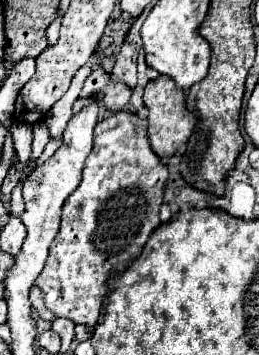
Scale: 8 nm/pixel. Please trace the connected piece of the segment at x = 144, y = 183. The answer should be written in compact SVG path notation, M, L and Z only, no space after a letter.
M120 110L96 124L94 146L90 156L86 158L86 164L82 170L82 182L66 198L62 206L60 232L50 244L46 266L40 278L36 280L36 286L42 290L46 306L56 316L68 318L74 324L86 324L90 328L96 324L102 310L104 294L108 292L106 282L114 278L116 272L124 272L124 268L128 268L128 264L140 256L150 234L154 232L154 228L160 226L158 210L162 204L162 190L166 180L168 180L166 166L162 166L158 156L150 150L148 136L146 136L146 120L138 118L132 112Z

